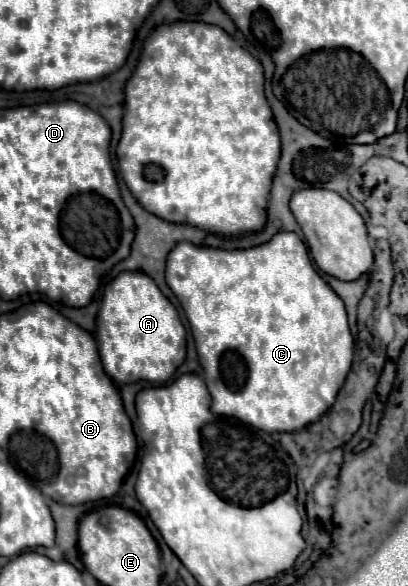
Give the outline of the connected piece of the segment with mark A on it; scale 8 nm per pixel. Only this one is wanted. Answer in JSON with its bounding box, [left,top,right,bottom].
[95,272,185,384]

